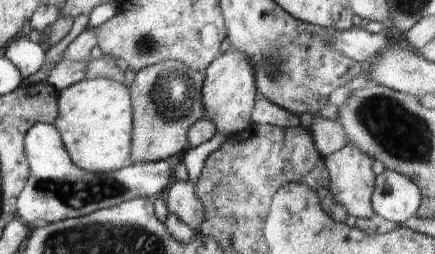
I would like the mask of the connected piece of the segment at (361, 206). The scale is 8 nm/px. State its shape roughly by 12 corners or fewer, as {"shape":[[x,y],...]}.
{"shape":[[353,144],[325,159],[330,190],[353,217],[375,213],[374,159]]}

